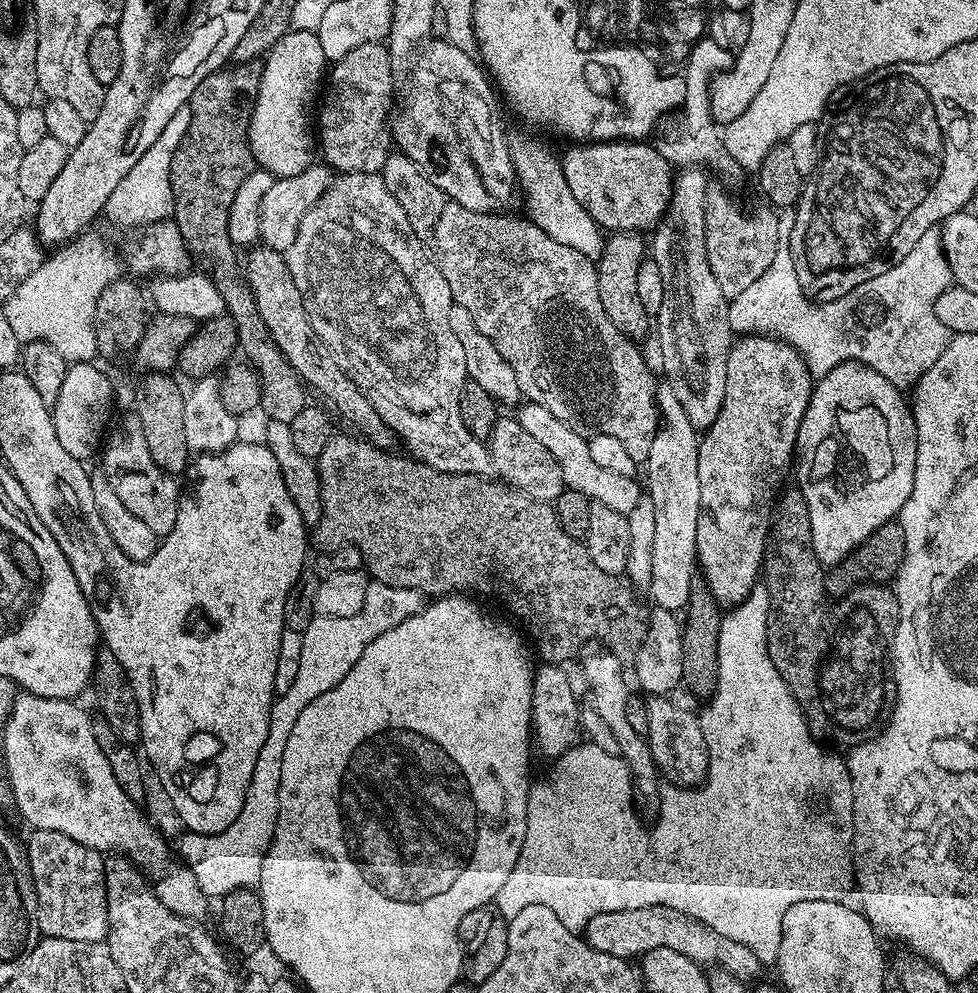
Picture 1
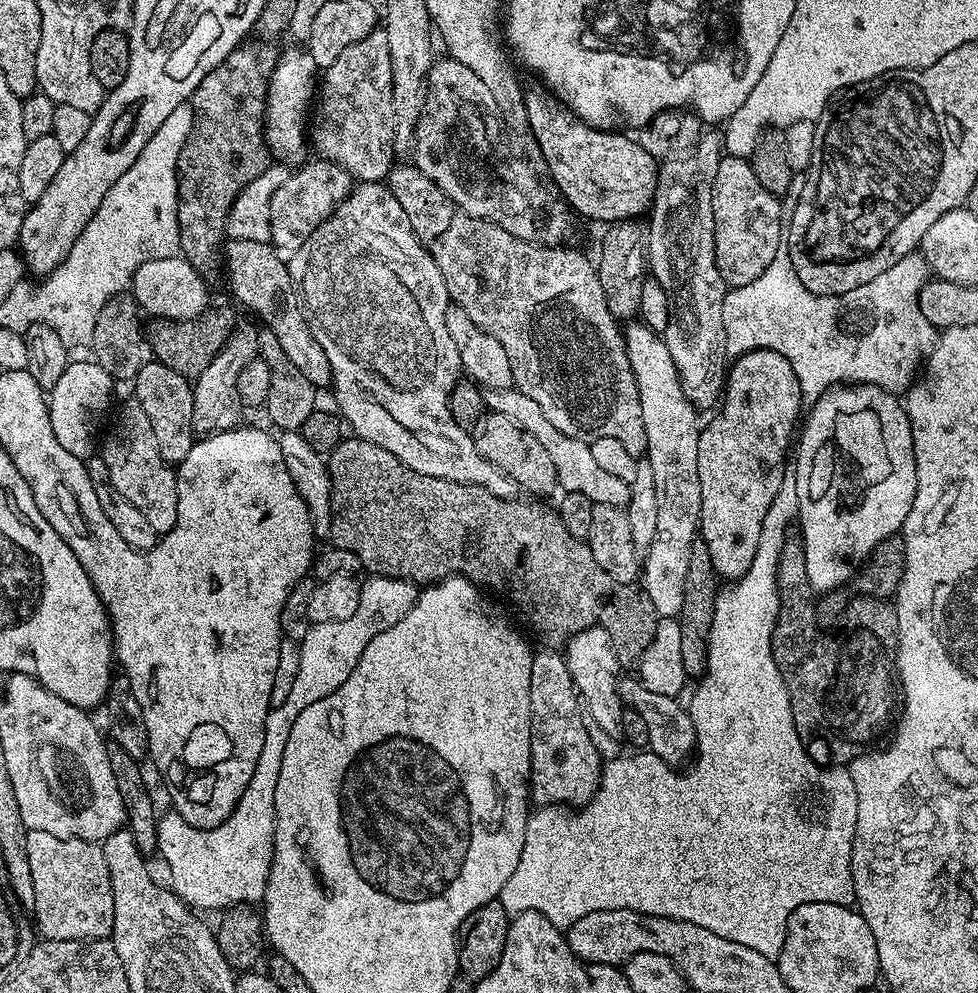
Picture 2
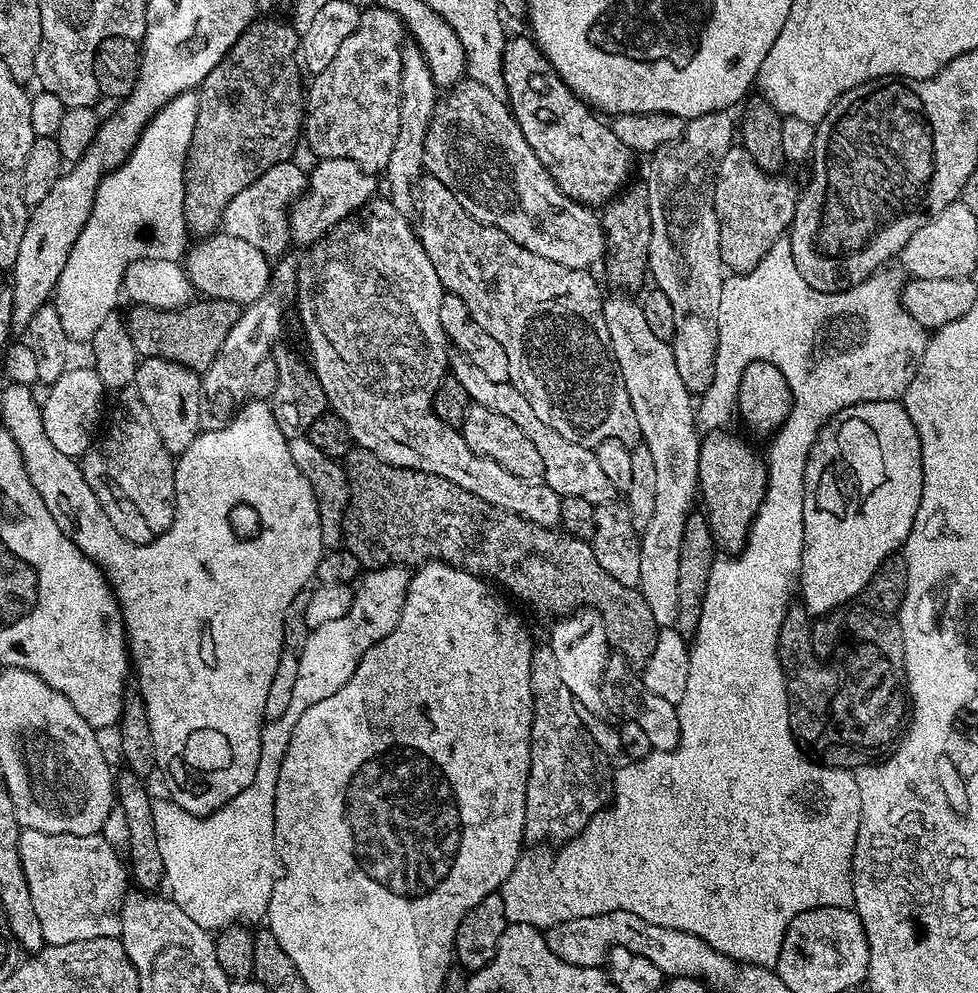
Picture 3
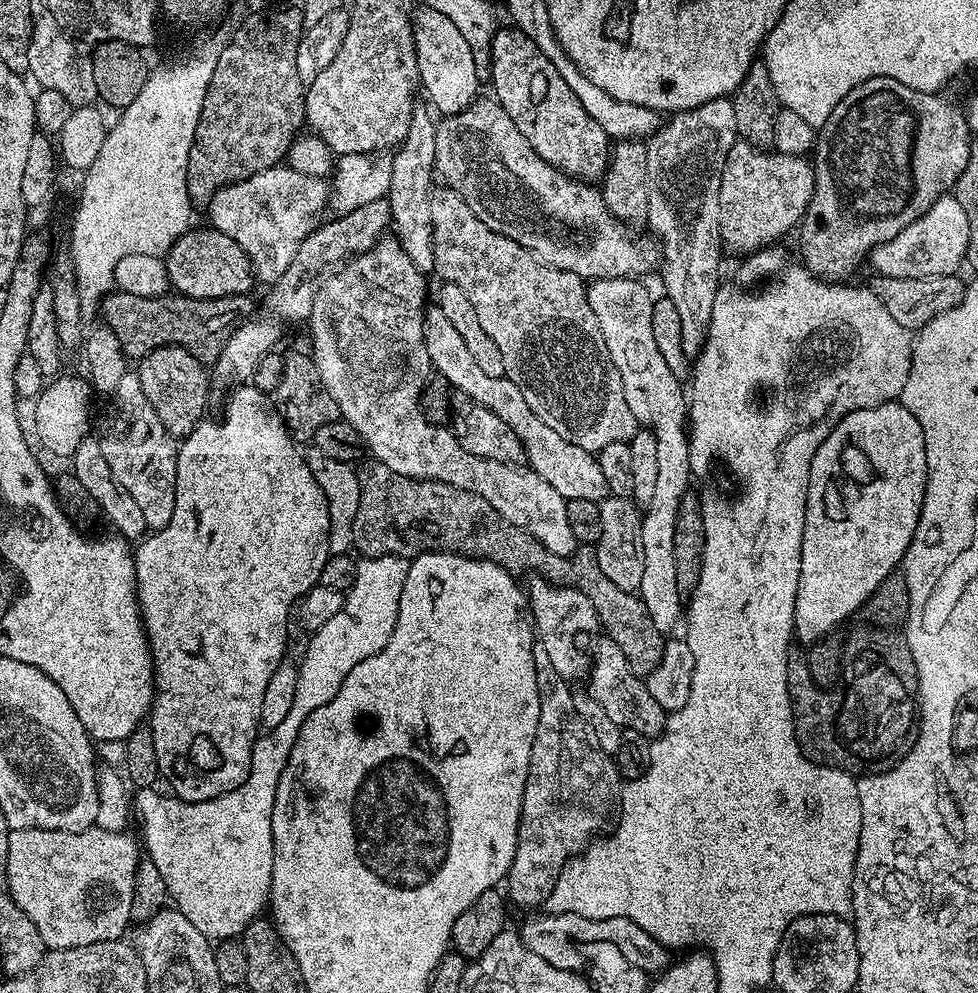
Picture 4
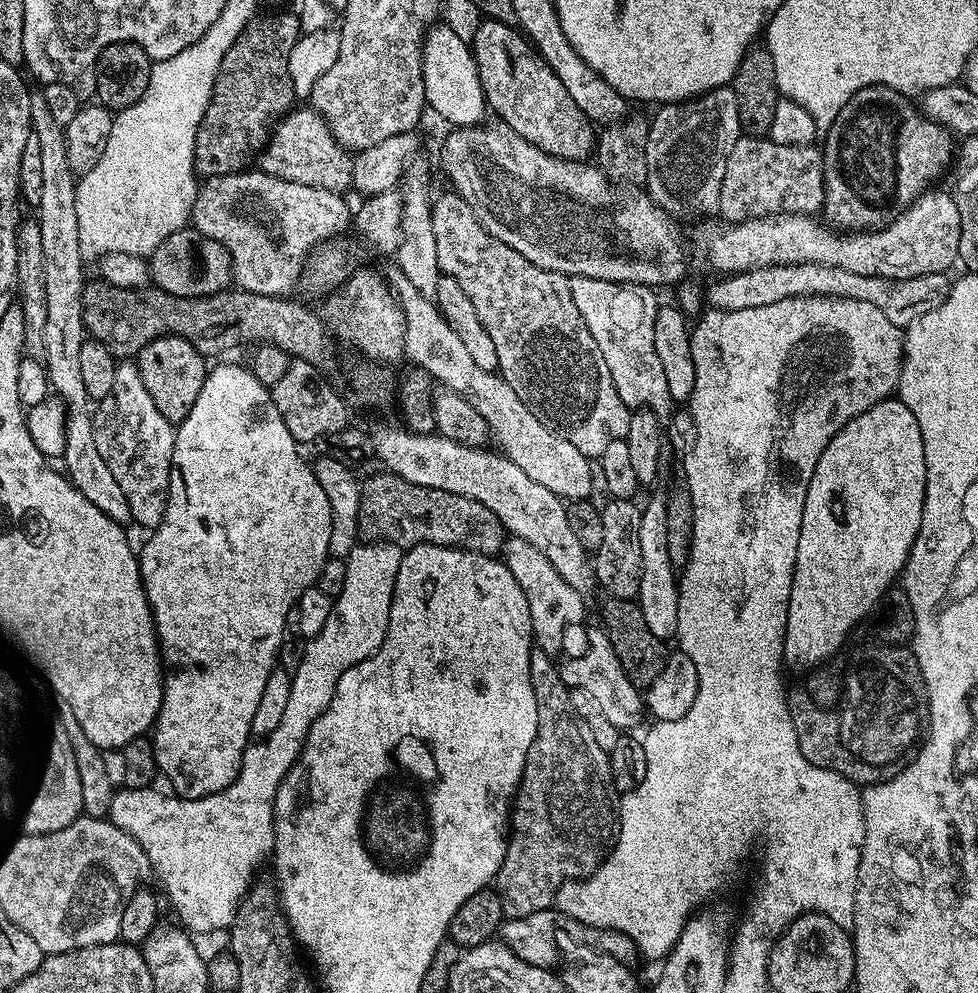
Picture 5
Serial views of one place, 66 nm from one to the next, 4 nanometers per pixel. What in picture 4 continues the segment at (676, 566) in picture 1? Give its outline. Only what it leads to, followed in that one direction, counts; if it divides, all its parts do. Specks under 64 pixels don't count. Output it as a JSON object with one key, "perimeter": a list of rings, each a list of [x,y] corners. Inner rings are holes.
{"perimeter":[[[619,276],[613,280],[593,280],[587,285],[588,301],[590,302],[590,310],[594,310],[594,314],[598,318],[598,326],[602,330],[602,338],[606,342],[606,350],[610,354],[610,358],[614,362],[614,366],[618,370],[618,374],[622,378],[622,394],[626,394],[626,406],[630,406],[630,410],[636,415],[637,421],[647,431],[654,434],[654,438],[658,438],[658,482],[654,489],[654,498],[650,498],[650,502],[643,509],[642,515],[644,521],[642,522],[642,582],[638,589],[640,601],[646,606],[646,611],[649,612],[650,618],[654,622],[654,626],[658,626],[658,630],[665,634],[672,634],[676,627],[681,627],[682,624],[682,594],[678,590],[678,573],[674,570],[674,526],[678,522],[678,506],[682,502],[682,498],[690,490],[690,477],[692,476],[692,467],[690,466],[690,458],[688,457],[688,441],[690,439],[690,432],[686,425],[689,423],[688,419],[688,400],[686,399],[685,385],[678,379],[674,378],[674,374],[670,374],[670,366],[666,366],[666,362],[662,358],[662,353],[658,351],[658,345],[654,343],[654,326],[652,325],[652,305],[654,303],[654,296],[651,296],[646,289],[643,288],[641,281],[636,278],[625,278]]]}

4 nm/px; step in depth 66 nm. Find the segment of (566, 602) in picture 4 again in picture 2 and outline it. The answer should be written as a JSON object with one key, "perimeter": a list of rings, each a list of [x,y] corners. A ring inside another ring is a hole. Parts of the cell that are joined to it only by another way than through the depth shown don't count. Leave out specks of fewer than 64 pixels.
{"perimeter":[[[597,626],[579,632],[566,645],[566,659],[570,678],[574,682],[583,707],[598,721],[598,726],[602,726],[602,730],[613,734],[619,733],[622,714],[626,707],[620,698],[618,687],[618,681],[622,676],[620,673],[622,665],[620,659],[616,657],[608,631]]]}

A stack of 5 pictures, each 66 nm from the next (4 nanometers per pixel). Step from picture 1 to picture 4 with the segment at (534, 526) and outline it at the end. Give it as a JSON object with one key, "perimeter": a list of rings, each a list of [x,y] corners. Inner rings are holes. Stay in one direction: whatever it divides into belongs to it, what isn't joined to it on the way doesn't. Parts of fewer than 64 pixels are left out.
{"perimeter":[[[371,462],[359,469],[361,501],[353,522],[353,545],[361,557],[402,556],[411,558],[424,552],[455,552],[474,560],[489,560],[513,574],[543,574],[557,586],[575,586],[586,593],[600,613],[607,639],[618,642],[632,671],[646,678],[662,662],[665,633],[654,626],[646,606],[636,592],[614,586],[598,566],[593,549],[581,547],[571,558],[552,554],[530,534],[515,528],[486,498],[470,490],[455,488],[437,480],[419,480]]]}

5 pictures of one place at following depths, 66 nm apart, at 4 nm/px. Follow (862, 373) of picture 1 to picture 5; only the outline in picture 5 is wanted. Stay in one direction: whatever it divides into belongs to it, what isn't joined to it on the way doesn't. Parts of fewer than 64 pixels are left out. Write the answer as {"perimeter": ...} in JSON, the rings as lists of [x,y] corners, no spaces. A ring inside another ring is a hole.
{"perimeter":[[[898,398],[870,406],[870,410],[858,414],[834,434],[830,446],[822,450],[818,466],[814,466],[814,478],[810,478],[810,490],[806,490],[806,506],[802,506],[798,558],[794,562],[784,627],[785,665],[808,665],[820,660],[820,656],[828,656],[840,644],[840,636],[848,632],[848,624],[880,596],[881,588],[892,580],[893,574],[899,574],[897,568],[904,568],[922,526],[927,477],[918,418]]]}

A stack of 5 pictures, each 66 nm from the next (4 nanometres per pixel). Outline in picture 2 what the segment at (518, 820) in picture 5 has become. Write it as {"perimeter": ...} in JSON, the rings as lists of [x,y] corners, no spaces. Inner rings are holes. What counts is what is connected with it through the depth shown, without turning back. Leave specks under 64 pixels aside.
{"perimeter":[[[537,651],[530,666],[530,754],[532,755],[532,774],[530,777],[530,796],[537,805],[583,806],[596,793],[602,771],[600,751],[590,742],[586,726],[582,723],[584,712],[582,701],[570,678],[567,659],[559,651]]]}

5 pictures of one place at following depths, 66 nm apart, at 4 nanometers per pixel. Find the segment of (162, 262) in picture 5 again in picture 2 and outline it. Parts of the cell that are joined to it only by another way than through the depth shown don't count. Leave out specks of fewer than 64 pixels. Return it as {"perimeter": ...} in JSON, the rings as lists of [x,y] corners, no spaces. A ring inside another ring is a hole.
{"perimeter":[[[229,239],[227,243],[225,243],[222,249],[222,264],[226,269],[226,276],[228,272],[228,284],[232,287],[232,292],[237,296],[238,299],[241,300],[242,303],[245,304],[248,308],[253,308],[254,311],[257,312],[258,315],[264,319],[263,323],[270,330],[274,330],[274,335],[278,338],[278,343],[281,344],[282,350],[286,350],[286,355],[289,356],[290,362],[294,362],[294,366],[298,366],[298,370],[302,370],[302,374],[306,374],[306,378],[310,378],[310,382],[317,386],[325,386],[331,385],[332,383],[332,371],[330,370],[330,364],[328,359],[326,358],[326,350],[322,350],[322,346],[318,346],[318,342],[316,341],[316,335],[312,333],[312,324],[310,323],[309,317],[306,315],[304,310],[304,305],[298,295],[297,289],[294,287],[292,282],[292,276],[288,272],[288,266],[285,260],[285,257],[281,255],[279,251],[271,243],[265,242],[263,240],[233,240]]]}

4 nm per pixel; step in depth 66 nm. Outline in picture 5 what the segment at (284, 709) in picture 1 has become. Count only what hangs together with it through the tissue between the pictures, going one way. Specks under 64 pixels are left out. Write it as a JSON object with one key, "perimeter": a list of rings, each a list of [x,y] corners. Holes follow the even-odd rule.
{"perimeter":[[[360,542],[347,559],[346,586],[342,586],[338,599],[332,605],[330,618],[326,618],[326,626],[313,640],[307,641],[305,654],[301,665],[296,672],[291,673],[292,685],[290,686],[290,703],[282,714],[282,722],[278,722],[278,730],[269,736],[263,737],[259,742],[249,743],[244,751],[240,772],[236,780],[226,790],[218,790],[218,794],[203,796],[197,800],[186,800],[167,791],[156,792],[151,788],[121,787],[112,795],[112,802],[108,816],[113,824],[130,834],[148,859],[148,867],[158,879],[164,883],[176,912],[180,915],[179,923],[189,933],[220,932],[231,929],[236,923],[236,912],[248,889],[257,879],[256,871],[264,859],[273,855],[276,847],[276,815],[274,805],[278,786],[286,778],[286,774],[296,765],[302,746],[310,734],[310,726],[330,706],[336,696],[338,678],[346,674],[358,662],[368,660],[379,650],[386,638],[386,630],[390,622],[390,606],[394,598],[394,586],[398,578],[398,566],[402,566],[405,549],[397,544],[383,542]]]}

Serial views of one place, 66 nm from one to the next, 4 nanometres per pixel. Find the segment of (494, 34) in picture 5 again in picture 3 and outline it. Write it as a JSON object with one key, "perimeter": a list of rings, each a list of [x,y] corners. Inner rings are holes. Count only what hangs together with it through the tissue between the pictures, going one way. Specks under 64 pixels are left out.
{"perimeter":[[[512,36],[504,50],[505,84],[508,91],[506,103],[512,109],[512,116],[518,122],[526,142],[530,142],[530,150],[534,150],[538,162],[546,166],[550,178],[554,178],[562,194],[580,204],[607,205],[608,201],[615,200],[629,183],[628,175],[632,172],[634,153],[631,148],[622,146],[612,127],[605,121],[603,124],[600,121],[603,119],[570,91],[558,73],[552,71],[552,63],[537,48],[536,41],[524,36]]]}

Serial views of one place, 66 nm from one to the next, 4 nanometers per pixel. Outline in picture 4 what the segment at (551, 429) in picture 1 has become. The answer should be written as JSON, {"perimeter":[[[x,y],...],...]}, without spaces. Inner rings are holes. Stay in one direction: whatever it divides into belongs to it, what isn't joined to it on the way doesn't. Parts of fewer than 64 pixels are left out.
{"perimeter":[[[432,306],[424,314],[424,349],[430,354],[430,362],[433,369],[448,380],[448,383],[459,395],[469,396],[476,404],[486,406],[486,410],[494,410],[514,434],[524,447],[527,467],[537,472],[558,494],[562,494],[564,499],[569,501],[574,498],[586,498],[587,500],[601,501],[609,495],[606,486],[606,478],[602,475],[602,466],[599,459],[593,453],[582,450],[582,446],[574,446],[566,442],[542,418],[538,418],[526,406],[526,398],[522,398],[522,390],[514,386],[507,376],[491,376],[484,373],[478,362],[474,362],[474,357],[470,355],[470,350],[466,350],[466,342],[462,342],[462,334],[454,330],[454,325],[446,319],[446,314],[442,314],[439,306]]]}

